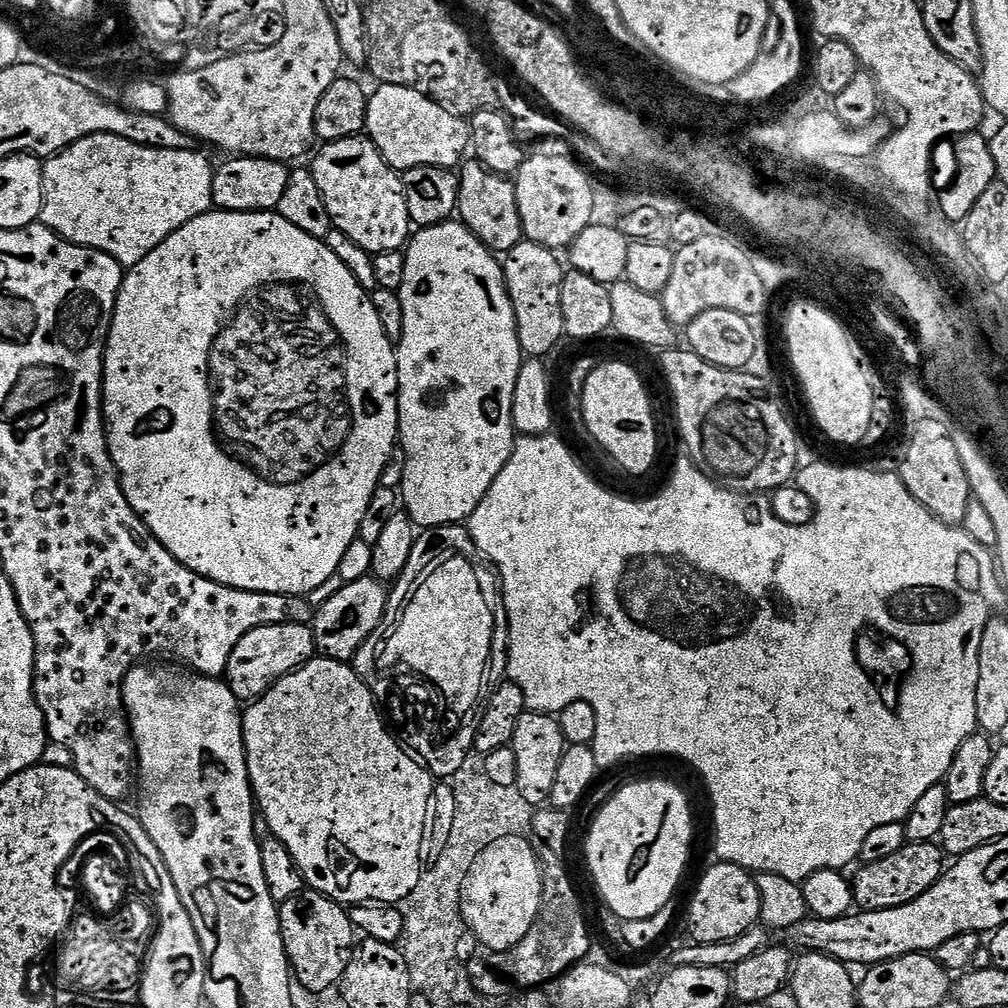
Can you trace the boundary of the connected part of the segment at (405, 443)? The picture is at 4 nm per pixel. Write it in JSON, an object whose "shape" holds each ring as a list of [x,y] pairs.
{"shape":[[[445,222],[442,224],[435,224],[429,228],[420,228],[409,239],[406,245],[406,278],[402,282],[399,290],[400,301],[402,302],[402,318],[404,319],[404,329],[402,330],[402,338],[395,345],[396,361],[398,362],[398,386],[400,393],[398,394],[398,414],[400,415],[400,438],[398,441],[399,447],[402,449],[402,456],[408,459],[408,465],[404,468],[404,488],[402,487],[402,508],[403,511],[408,512],[409,518],[413,520],[417,529],[428,530],[442,529],[451,525],[463,525],[474,514],[474,510],[482,502],[482,498],[486,498],[486,494],[490,490],[490,486],[494,486],[494,482],[498,478],[498,474],[502,474],[502,470],[506,466],[506,462],[512,456],[512,447],[516,444],[518,433],[514,426],[514,418],[512,411],[514,410],[514,392],[516,390],[516,383],[520,374],[520,367],[524,365],[525,355],[520,348],[520,331],[516,329],[516,315],[514,314],[514,306],[512,305],[512,296],[508,293],[508,282],[504,274],[503,263],[498,259],[497,253],[492,249],[486,247],[472,231],[470,231],[463,222]]]}

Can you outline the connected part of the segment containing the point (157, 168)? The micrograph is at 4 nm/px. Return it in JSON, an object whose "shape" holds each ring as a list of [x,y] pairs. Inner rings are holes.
{"shape":[[[94,134],[74,142],[44,164],[46,191],[42,220],[64,240],[105,252],[131,270],[186,222],[213,211],[214,164],[200,150],[154,150],[114,134]]]}

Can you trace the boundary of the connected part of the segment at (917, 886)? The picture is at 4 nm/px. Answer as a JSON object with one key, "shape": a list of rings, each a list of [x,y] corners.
{"shape":[[[911,842],[904,845],[898,854],[893,854],[891,858],[885,858],[883,862],[865,864],[859,870],[856,880],[854,878],[854,900],[861,909],[864,910],[886,910],[894,906],[906,906],[914,902],[938,878],[946,871],[946,853],[939,843],[913,844]]]}

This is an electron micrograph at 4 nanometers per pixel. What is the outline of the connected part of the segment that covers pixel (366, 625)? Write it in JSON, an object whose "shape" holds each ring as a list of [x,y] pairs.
{"shape":[[[371,575],[363,576],[358,582],[343,583],[333,597],[315,609],[310,627],[316,635],[317,649],[329,660],[351,662],[357,650],[383,625],[386,608],[390,606],[390,594],[386,590],[387,587]]]}

